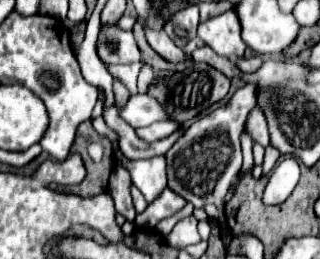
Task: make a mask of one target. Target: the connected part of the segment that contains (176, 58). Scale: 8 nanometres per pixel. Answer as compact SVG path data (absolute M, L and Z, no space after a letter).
M146 32L146 40L148 44L166 60L166 62L184 62L186 56L182 52L182 48L178 48L168 36L166 32Z

